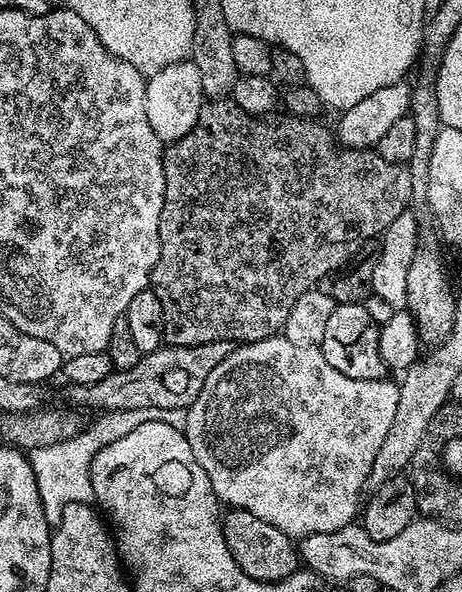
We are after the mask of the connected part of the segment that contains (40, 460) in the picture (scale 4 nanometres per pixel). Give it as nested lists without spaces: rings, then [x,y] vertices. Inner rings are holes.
[[[143,407],[130,411],[105,411],[96,417],[98,418],[89,427],[84,426],[73,438],[59,440],[49,447],[35,448],[28,454],[28,461],[37,479],[38,493],[41,495],[46,519],[53,527],[59,525],[61,513],[69,503],[92,504],[95,501],[91,469],[97,451],[135,431],[141,423],[158,420],[181,430],[186,430],[188,423],[188,413],[183,408]]]

